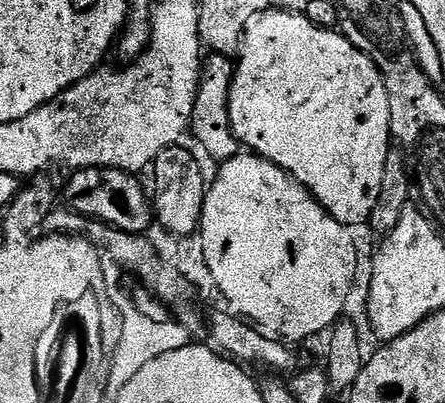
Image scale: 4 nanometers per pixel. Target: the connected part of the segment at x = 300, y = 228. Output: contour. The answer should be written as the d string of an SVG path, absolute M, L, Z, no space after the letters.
M239 154L218 170L218 177L209 181L202 203L200 245L209 279L214 279L229 307L241 319L286 342L333 328L345 313L342 311L358 272L353 231L329 216L306 187L263 156Z

